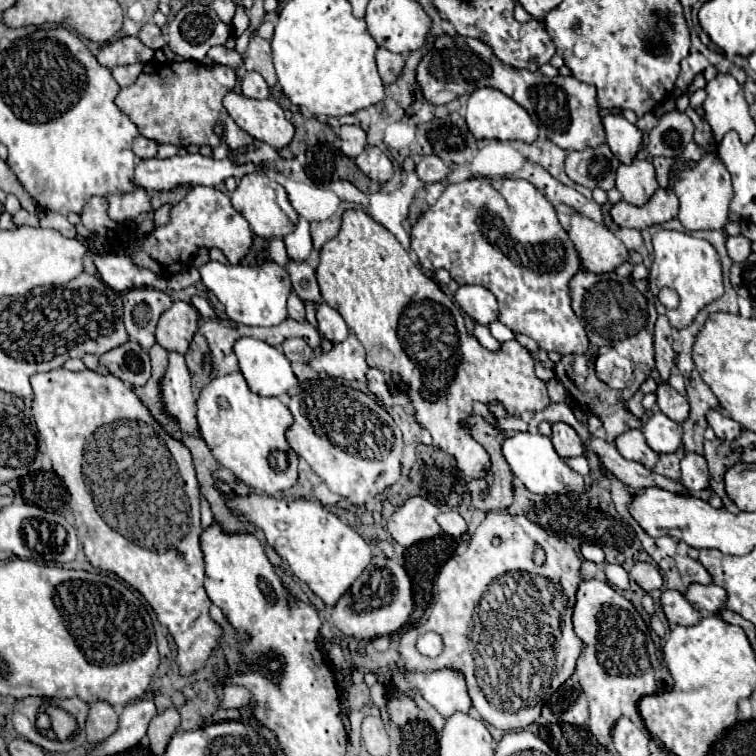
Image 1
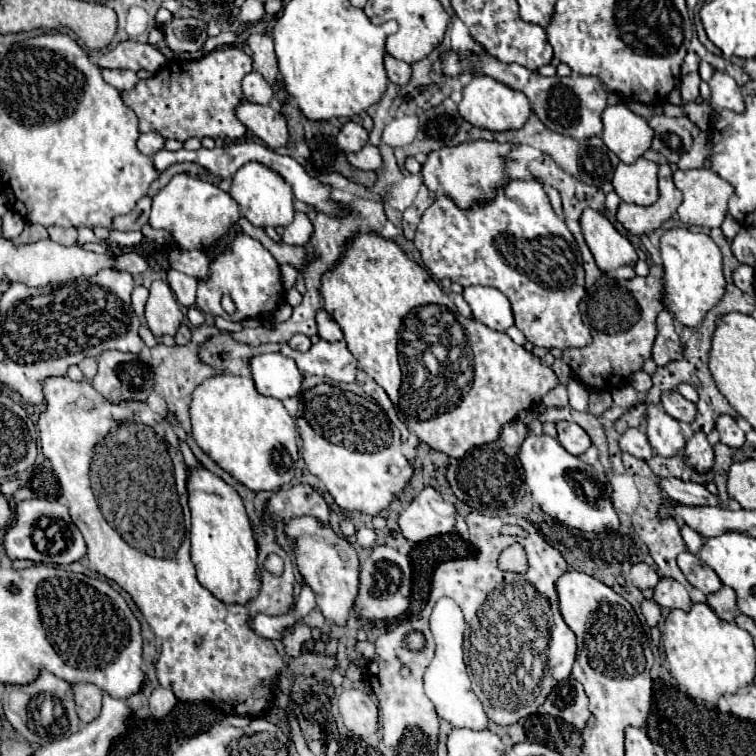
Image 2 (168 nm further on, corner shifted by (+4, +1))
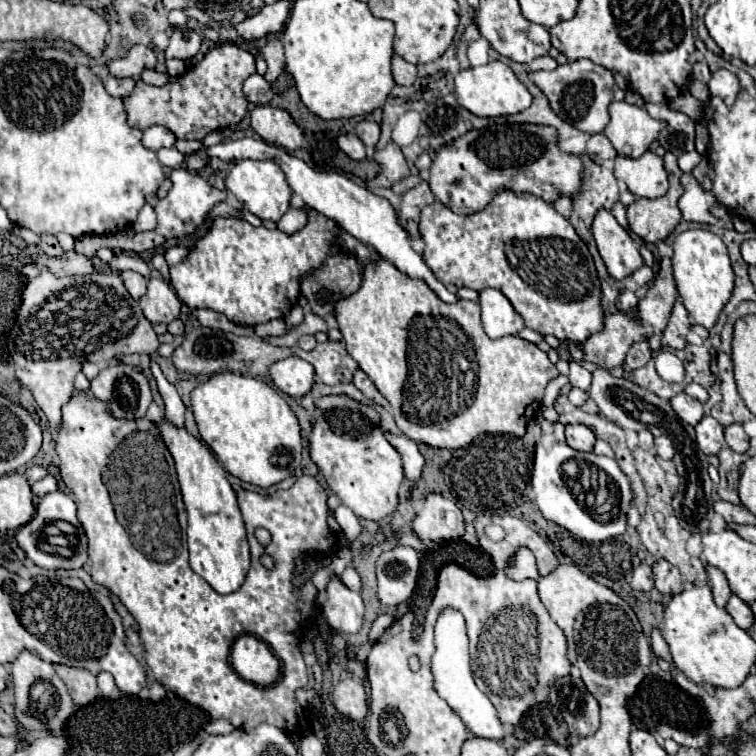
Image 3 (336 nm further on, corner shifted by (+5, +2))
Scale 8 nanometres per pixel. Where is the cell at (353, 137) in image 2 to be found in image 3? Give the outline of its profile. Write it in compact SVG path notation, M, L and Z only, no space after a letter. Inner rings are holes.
M360 120L354 128L354 134L364 142L364 146L374 146L380 136L380 126L370 120Z

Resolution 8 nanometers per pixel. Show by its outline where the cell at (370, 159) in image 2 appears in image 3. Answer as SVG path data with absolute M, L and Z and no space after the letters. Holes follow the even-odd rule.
M340 134L338 136L338 146L352 158L352 160L366 160L366 152L364 152L364 144L358 140L358 136L350 134Z

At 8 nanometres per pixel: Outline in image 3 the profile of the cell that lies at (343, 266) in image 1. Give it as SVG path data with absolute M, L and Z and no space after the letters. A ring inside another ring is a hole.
M384 258L368 262L360 288L336 302L334 316L348 354L392 404L396 424L408 438L446 450L464 448L478 434L512 434L520 438L526 432L528 420L534 420L540 410L548 382L560 376L556 366L548 360L548 354L538 350L536 344L516 336L496 340L486 336L478 310L478 304L470 300L458 300L456 304L442 302L424 280L410 278ZM440 412L458 414L440 418Z

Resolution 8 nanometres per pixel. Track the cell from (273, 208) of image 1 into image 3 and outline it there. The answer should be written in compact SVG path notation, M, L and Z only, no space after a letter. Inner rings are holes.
M240 160L240 162L236 162L232 172L226 176L226 188L248 212L256 214L262 220L274 220L274 222L278 222L284 216L284 212L290 206L290 198L292 198L292 190L286 182L282 168L272 160Z

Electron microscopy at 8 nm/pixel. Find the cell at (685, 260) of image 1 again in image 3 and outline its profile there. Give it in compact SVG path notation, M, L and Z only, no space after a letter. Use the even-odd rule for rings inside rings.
M694 228L678 234L672 242L672 248L672 270L678 296L682 298L682 304L686 306L694 324L712 328L734 290L734 272L730 268L728 250L716 234L704 228Z

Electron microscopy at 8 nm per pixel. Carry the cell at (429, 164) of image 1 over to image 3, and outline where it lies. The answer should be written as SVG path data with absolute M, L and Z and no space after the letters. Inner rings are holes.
M506 124L492 130L470 130L440 148L434 154L428 182L435 201L446 204L456 214L468 216L484 210L492 198L504 190L528 192L546 202L554 202L560 194L572 196L580 188L580 174L580 158L558 150L554 128ZM478 146L486 148L486 158L480 156Z

